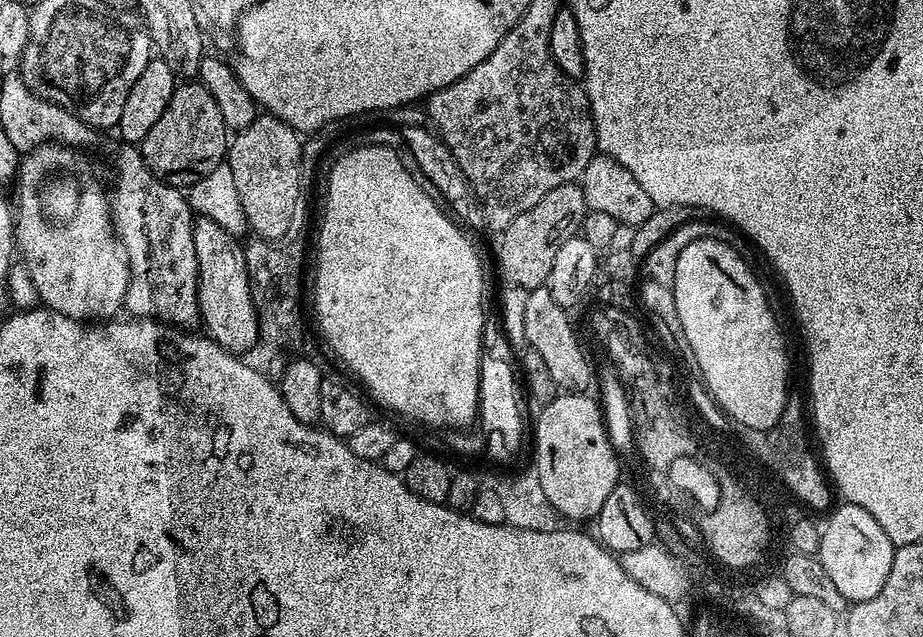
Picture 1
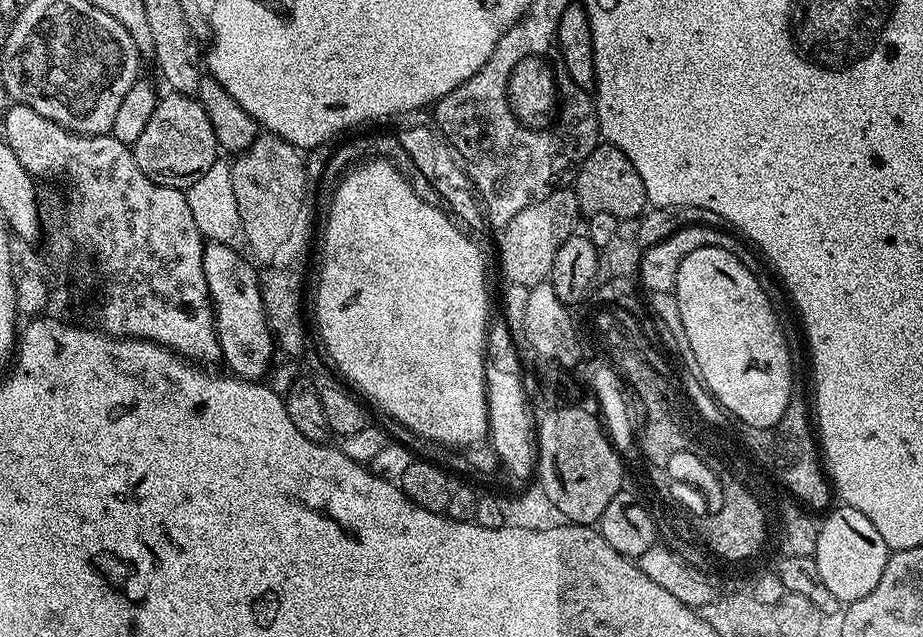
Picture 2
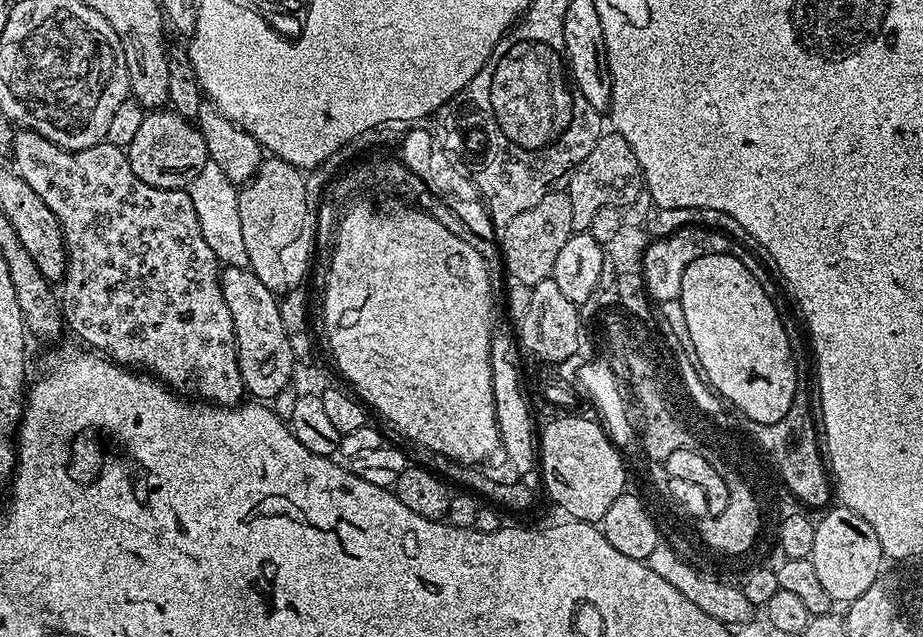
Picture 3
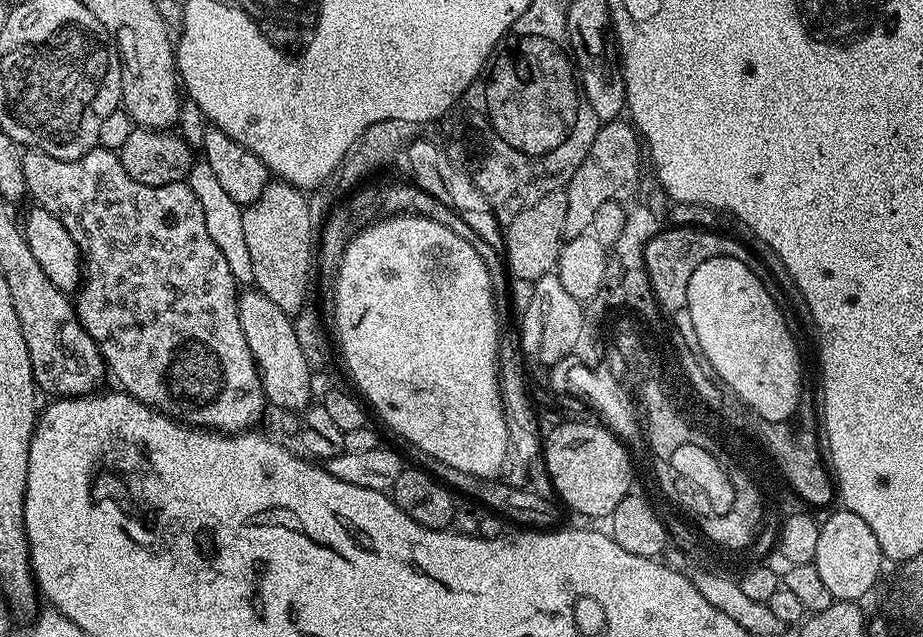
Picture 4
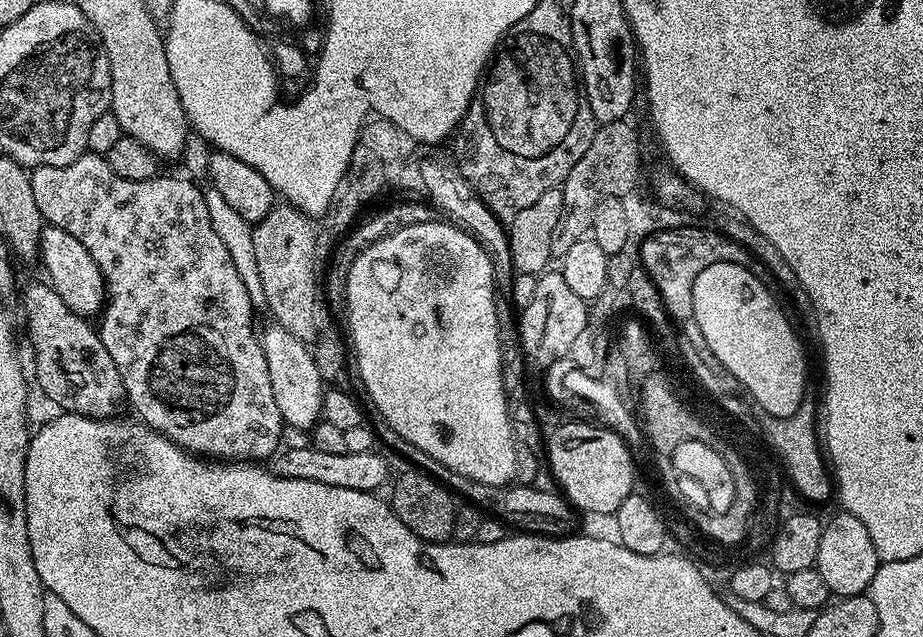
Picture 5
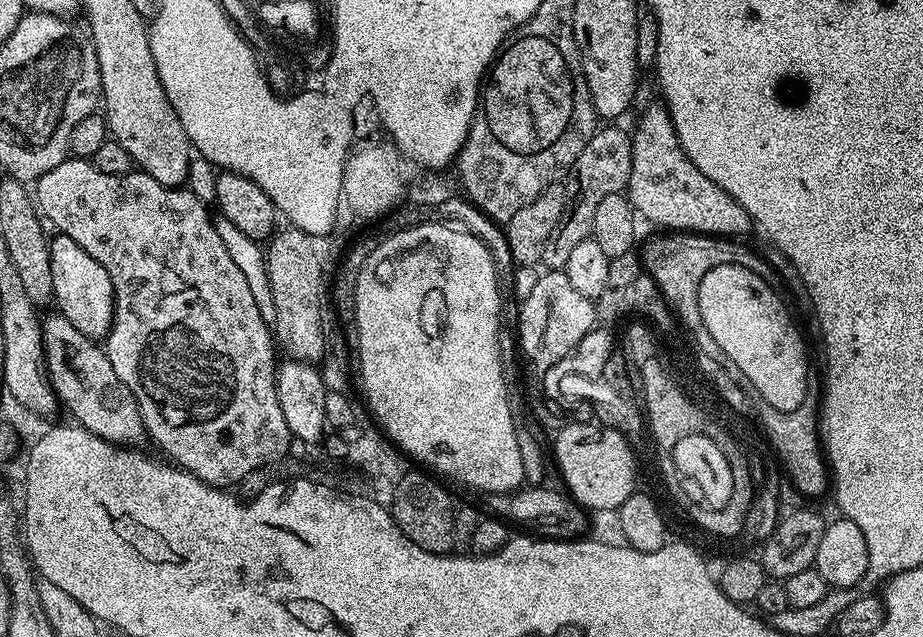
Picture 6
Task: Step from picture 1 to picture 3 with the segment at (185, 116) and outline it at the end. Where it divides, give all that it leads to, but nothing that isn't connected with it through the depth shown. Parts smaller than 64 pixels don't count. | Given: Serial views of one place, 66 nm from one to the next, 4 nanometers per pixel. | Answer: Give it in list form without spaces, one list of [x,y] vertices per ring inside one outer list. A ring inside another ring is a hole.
[[[149,111],[134,139],[128,143],[126,151],[130,170],[134,170],[134,174],[146,182],[146,186],[187,189],[209,160],[206,140],[193,121],[179,116],[176,111],[164,111]]]

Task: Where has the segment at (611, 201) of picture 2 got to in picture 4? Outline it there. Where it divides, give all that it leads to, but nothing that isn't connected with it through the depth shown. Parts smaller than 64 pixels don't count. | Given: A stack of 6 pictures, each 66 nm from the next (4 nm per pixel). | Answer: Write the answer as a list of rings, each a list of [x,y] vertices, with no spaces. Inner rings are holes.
[[[617,118],[601,123],[590,146],[590,154],[582,158],[582,166],[572,172],[566,185],[565,237],[585,235],[591,229],[594,213],[600,209],[602,202],[627,202],[637,195],[642,175],[640,156],[642,160],[642,141],[627,119]]]

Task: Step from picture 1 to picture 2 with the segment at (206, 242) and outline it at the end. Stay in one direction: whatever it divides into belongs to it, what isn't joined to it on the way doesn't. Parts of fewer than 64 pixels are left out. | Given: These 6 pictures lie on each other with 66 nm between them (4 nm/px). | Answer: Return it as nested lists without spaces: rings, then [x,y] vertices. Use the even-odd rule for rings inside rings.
[[[205,243],[206,286],[214,305],[216,336],[220,339],[223,363],[228,363],[227,371],[241,380],[259,381],[269,375],[274,364],[274,333],[270,327],[268,311],[264,309],[257,269],[252,269],[253,261],[247,255],[244,257],[240,254],[228,245]]]

